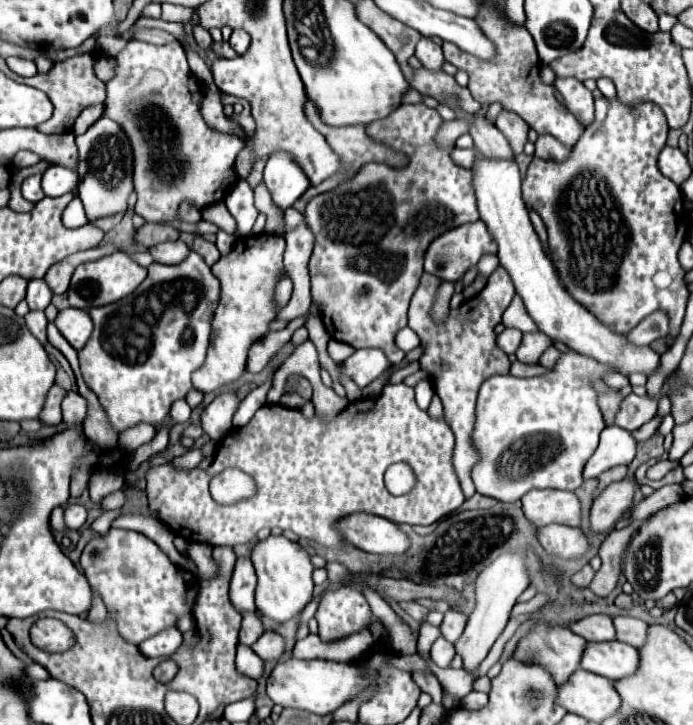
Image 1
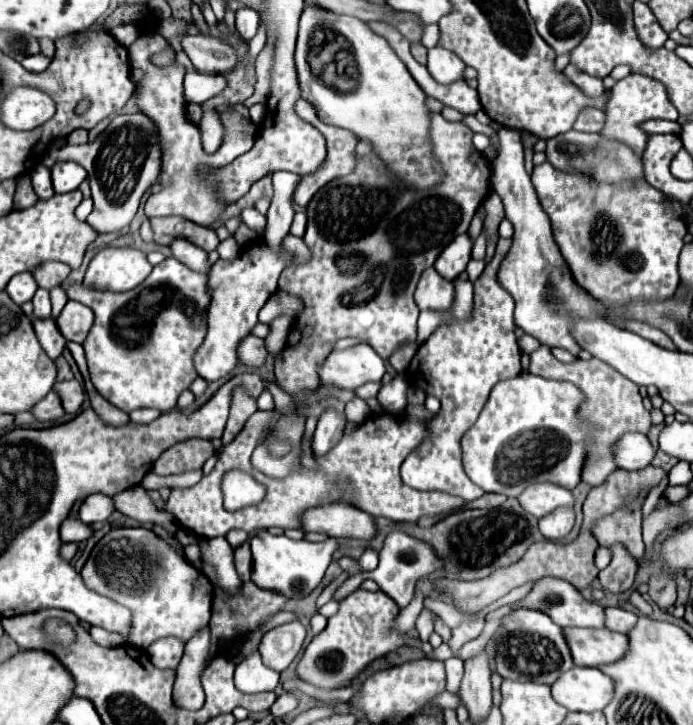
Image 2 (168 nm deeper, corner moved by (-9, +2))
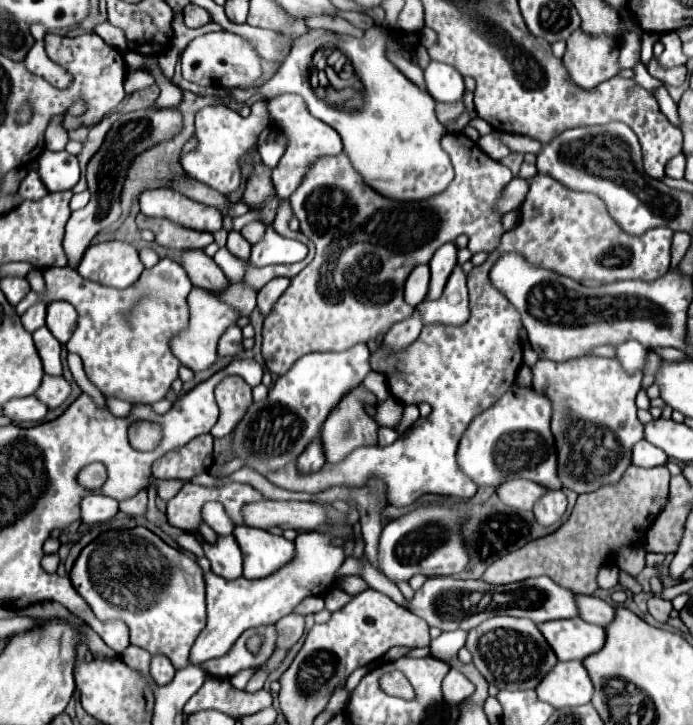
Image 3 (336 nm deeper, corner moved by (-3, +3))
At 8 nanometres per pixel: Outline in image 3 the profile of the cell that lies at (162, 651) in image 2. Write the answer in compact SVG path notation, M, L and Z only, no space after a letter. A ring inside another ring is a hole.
M157 654L151 658L151 676L157 684L169 684L173 680L173 674L175 674L175 668L167 656Z

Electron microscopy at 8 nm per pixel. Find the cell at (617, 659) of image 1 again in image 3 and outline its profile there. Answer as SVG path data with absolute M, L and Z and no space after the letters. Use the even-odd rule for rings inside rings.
M581 618L545 622L539 624L539 630L549 640L549 646L561 662L585 660L585 656L599 652L607 640L605 628L589 624Z

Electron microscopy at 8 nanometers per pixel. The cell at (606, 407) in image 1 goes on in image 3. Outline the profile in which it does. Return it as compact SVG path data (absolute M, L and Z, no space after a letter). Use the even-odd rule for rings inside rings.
M583 356L569 362L539 360L531 370L533 388L553 402L551 430L557 444L563 488L583 494L617 482L631 464L631 446L645 436L645 426L639 422L635 408L641 374L629 376L617 360L597 356Z

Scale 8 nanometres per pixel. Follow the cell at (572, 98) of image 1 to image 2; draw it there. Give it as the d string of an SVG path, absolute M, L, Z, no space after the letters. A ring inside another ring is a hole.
M569 63L563 73L565 73L579 89L583 89L589 97L599 97L599 95L603 95L603 91L605 91L601 77L591 77L591 75L587 75L585 71L577 69L573 63Z

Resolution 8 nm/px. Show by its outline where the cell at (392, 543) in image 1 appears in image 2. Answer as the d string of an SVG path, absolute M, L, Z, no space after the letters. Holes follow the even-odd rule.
M329 503L307 509L301 517L301 529L305 533L317 531L329 537L353 539L371 539L375 535L373 517L347 503Z

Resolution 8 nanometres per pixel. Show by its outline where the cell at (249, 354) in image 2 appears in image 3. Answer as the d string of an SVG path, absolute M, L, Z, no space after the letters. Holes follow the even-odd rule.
M231 326L219 340L219 356L239 356L243 352L243 336L241 336L241 328L239 326Z

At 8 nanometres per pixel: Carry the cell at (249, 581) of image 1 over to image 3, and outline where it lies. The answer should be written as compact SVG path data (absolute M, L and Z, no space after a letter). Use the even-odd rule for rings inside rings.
M219 536L215 544L205 542L203 550L215 574L225 576L227 580L235 580L241 576L243 556L241 556L241 548L235 542L235 536Z

